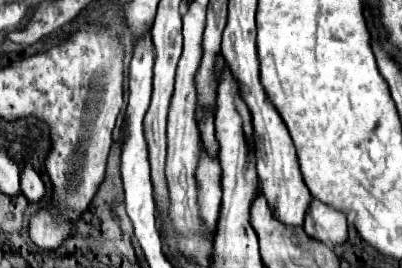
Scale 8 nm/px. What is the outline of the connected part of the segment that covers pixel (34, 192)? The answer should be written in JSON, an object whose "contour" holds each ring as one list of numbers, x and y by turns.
{"contour":[[30,164,24,166,24,172,22,172,22,180,20,180,20,182,22,182,22,194,24,194,30,202,38,204,38,202,44,200,44,196,46,196,44,182,42,182,40,176,32,170]]}

